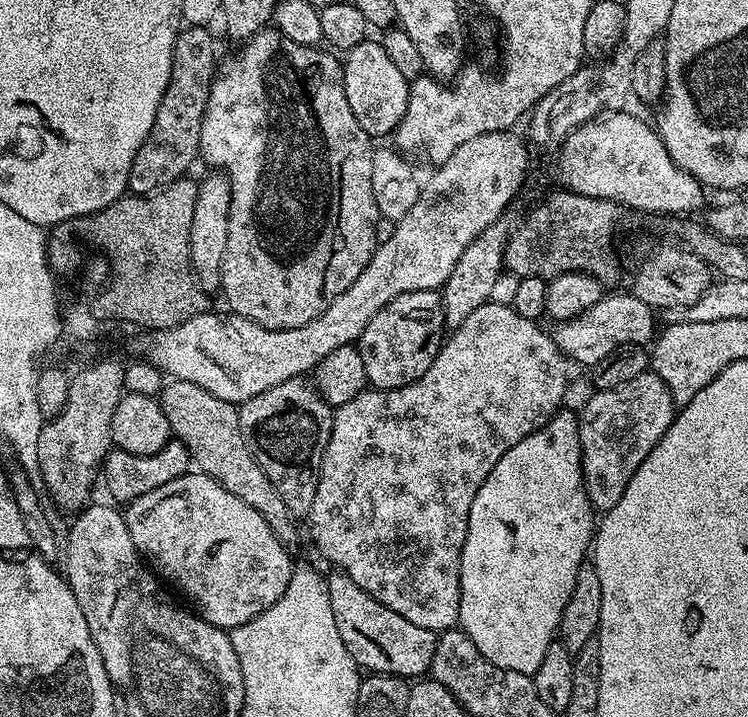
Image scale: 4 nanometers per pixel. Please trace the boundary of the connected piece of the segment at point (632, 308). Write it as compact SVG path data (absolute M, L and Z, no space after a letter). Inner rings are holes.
M627 291L606 294L582 314L555 325L554 339L569 361L594 366L614 350L627 344L647 345L657 331L654 310Z

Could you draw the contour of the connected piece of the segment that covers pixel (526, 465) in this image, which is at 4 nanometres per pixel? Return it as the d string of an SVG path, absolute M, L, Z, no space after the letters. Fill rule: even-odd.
M561 410L554 413L534 434L522 438L518 446L510 446L510 450L506 450L506 454L498 458L498 466L494 466L486 482L478 486L478 494L474 494L474 506L470 506L470 522L460 559L459 627L468 635L470 642L478 646L481 654L490 658L490 662L494 662L494 666L502 666L506 670L518 670L527 676L531 676L538 670L538 666L542 666L542 658L546 658L546 650L557 639L562 610L566 610L566 602L570 602L576 575L580 567L586 563L586 557L594 543L597 527L597 513L593 509L588 492L584 489L584 471L580 457L580 422L575 411Z

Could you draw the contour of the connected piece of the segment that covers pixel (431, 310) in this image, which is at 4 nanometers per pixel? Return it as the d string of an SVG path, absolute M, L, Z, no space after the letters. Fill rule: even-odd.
M418 290L394 298L370 318L358 341L368 384L383 390L401 388L422 378L445 339L444 301L439 291Z

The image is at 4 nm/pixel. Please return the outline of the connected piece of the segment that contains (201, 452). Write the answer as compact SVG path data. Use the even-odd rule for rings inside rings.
M185 380L169 381L161 389L158 399L172 427L173 437L184 443L191 463L205 476L214 478L230 490L230 494L240 496L246 506L254 506L254 510L266 518L270 530L274 530L279 540L286 546L292 546L296 540L297 517L292 515L290 506L282 502L282 494L278 494L274 482L266 478L262 466L258 466L254 454L248 449L237 405L214 398L208 390Z

